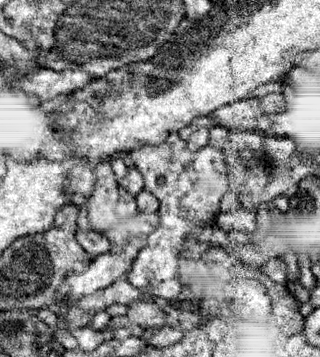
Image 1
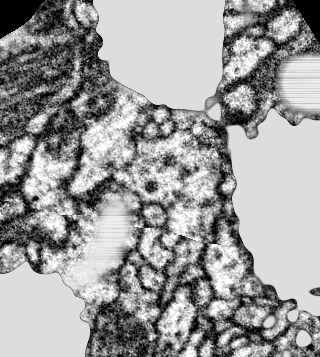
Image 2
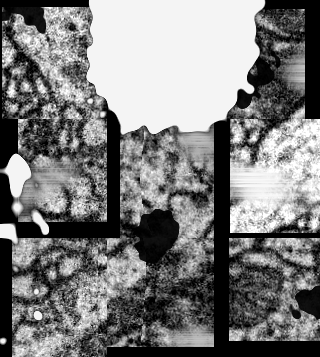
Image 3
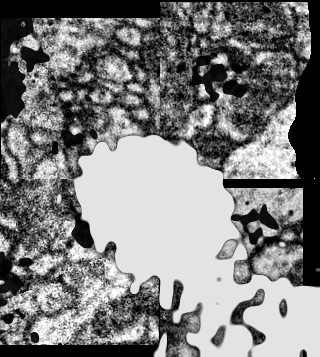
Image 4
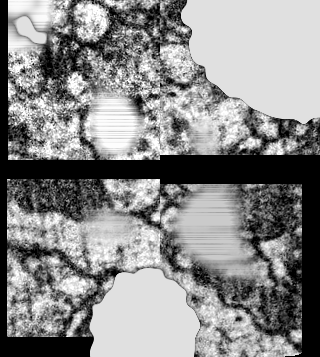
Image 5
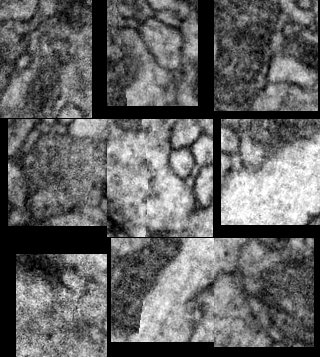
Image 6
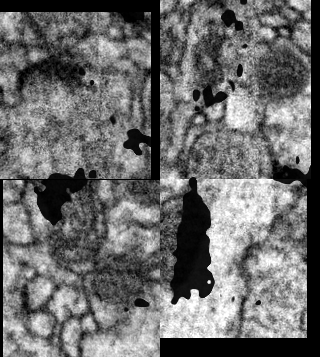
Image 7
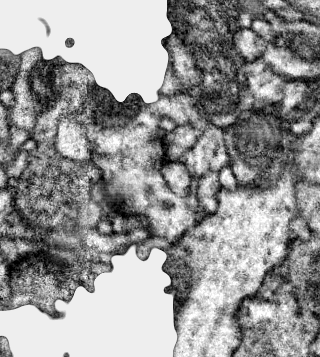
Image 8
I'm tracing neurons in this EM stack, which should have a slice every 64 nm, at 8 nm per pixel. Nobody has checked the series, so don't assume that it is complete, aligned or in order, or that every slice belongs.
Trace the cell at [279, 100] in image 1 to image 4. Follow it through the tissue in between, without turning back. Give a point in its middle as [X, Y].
[38, 269]

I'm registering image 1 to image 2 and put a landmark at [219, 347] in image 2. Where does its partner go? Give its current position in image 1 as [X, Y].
[109, 327]

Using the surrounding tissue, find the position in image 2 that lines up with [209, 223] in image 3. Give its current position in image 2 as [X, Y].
[88, 153]

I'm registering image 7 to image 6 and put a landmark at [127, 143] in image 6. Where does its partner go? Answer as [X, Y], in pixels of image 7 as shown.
[287, 109]

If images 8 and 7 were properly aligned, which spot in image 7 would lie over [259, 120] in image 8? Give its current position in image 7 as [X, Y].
[119, 266]

